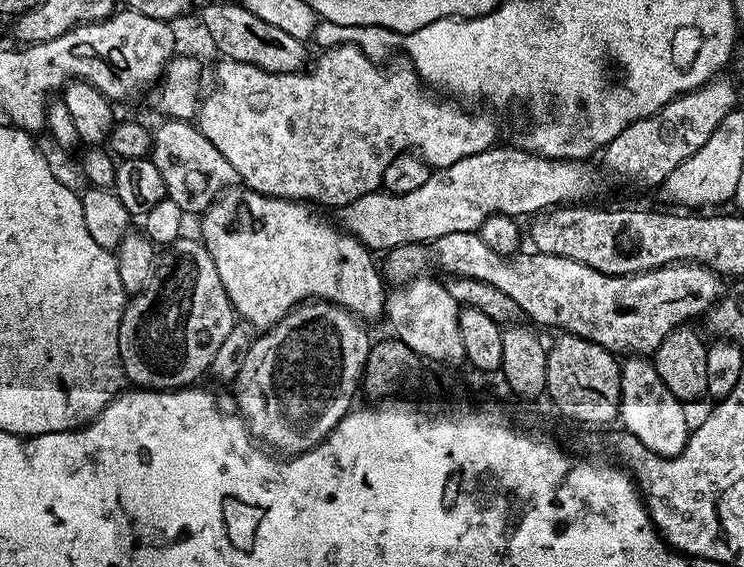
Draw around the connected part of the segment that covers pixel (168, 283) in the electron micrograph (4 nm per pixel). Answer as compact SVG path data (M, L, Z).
M199 239L175 240L167 245L165 252L168 253L165 256L163 253L157 259L148 285L125 303L118 326L120 364L124 368L125 377L131 383L133 380L136 388L171 390L195 385L199 381L196 379L211 369L214 354L221 349L222 342L229 337L231 328L238 321L236 310L222 286L222 278L218 278L214 258L210 258Z

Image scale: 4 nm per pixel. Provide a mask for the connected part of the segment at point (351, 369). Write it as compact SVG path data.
M314 300L297 304L291 312L287 312L278 323L272 328L261 331L259 335L253 339L252 345L246 362L242 365L242 370L234 381L234 395L236 397L236 407L239 408L241 416L244 417L244 423L247 424L249 432L265 449L271 450L273 453L279 454L284 458L291 458L300 456L304 452L309 452L312 448L318 447L324 439L334 431L338 426L338 422L342 422L342 418L353 411L354 403L352 399L355 398L356 392L358 396L358 389L362 384L362 377L364 375L364 367L366 366L366 358L368 357L368 350L370 347L370 339L368 340L368 332L364 328L360 317L354 313L349 312L346 308L339 308L336 304L330 304L326 300Z

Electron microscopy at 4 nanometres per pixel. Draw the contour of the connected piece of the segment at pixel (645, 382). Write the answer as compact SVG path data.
M628 358L619 365L620 370L620 410L618 420L623 431L634 434L646 450L656 456L678 456L688 444L690 423L684 413L685 405L666 390L666 384L658 378L656 365L648 358Z

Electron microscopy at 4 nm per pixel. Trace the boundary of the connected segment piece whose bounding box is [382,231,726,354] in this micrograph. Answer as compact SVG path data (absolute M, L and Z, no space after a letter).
M468 231L442 235L426 244L403 244L389 249L385 256L387 258L385 262L383 260L382 268L385 279L391 285L405 285L429 273L431 267L446 272L446 275L451 277L474 278L476 281L487 282L492 286L498 286L499 290L508 294L533 325L545 324L548 328L568 332L571 336L586 338L613 354L655 353L656 348L666 338L666 334L691 321L688 320L691 316L703 317L726 291L726 284L720 273L705 264L667 264L661 268L629 276L607 276L598 270L590 270L590 266L582 262L574 262L574 258L562 258L535 250L524 250L513 257L503 256L490 249L490 246L482 241L479 233Z

